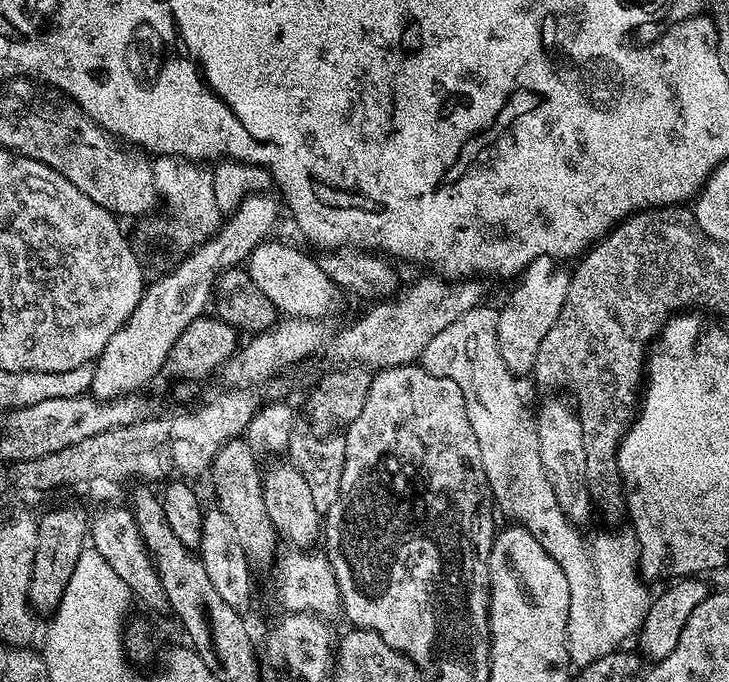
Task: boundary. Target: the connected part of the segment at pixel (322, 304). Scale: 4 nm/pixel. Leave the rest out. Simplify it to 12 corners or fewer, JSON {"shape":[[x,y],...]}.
{"shape":[[264,240],[247,258],[254,286],[285,317],[320,322],[345,290],[316,258]]}

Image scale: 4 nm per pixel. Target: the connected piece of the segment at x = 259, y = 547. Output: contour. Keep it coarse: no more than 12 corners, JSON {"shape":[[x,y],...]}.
{"shape":[[247,439],[227,440],[210,479],[253,570],[273,567],[278,535]]}

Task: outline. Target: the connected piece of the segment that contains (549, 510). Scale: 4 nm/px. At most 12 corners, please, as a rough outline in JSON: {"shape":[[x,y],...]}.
{"shape":[[466,310],[419,363],[466,398],[495,503],[570,582],[568,651],[639,633],[650,595],[631,531],[592,548],[542,470],[533,413]]}

